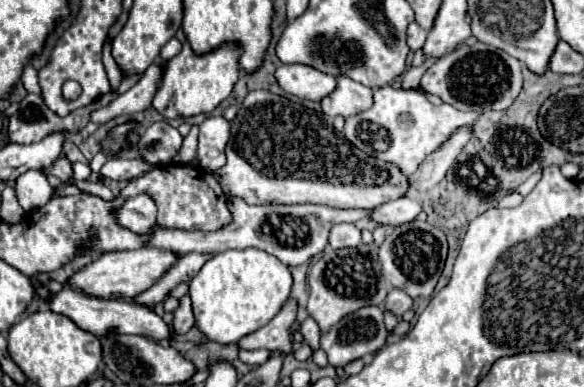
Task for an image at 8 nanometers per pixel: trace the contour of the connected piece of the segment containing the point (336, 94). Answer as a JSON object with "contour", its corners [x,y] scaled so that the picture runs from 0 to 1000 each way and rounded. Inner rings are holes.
{"contour":[[[577,196],[577,227],[550,258],[550,279],[563,305],[570,300],[594,305],[611,289],[632,284],[635,269],[639,269],[635,233],[611,207],[601,207],[598,196]]]}

